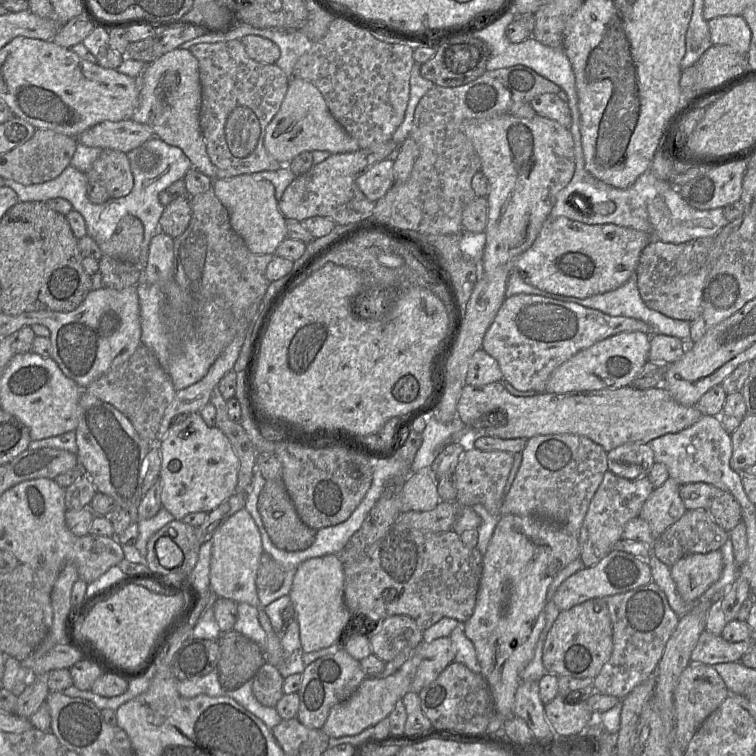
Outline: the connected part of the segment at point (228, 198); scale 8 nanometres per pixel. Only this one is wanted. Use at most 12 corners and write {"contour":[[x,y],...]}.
{"contour":[[251,174],[213,179],[232,229],[274,254],[286,218],[274,185]]}

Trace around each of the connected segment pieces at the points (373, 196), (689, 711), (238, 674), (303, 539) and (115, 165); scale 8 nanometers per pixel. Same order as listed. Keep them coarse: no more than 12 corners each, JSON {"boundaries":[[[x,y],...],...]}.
{"boundaries":[[[394,160],[370,166],[356,184],[372,202],[394,185]],[[691,662],[674,691],[676,737],[687,747],[729,696],[713,666]],[[237,631],[218,639],[220,684],[253,679],[266,662],[261,648]],[[282,479],[257,507],[277,548],[300,551],[317,530],[301,520]],[[103,149],[86,172],[111,198],[128,195],[127,153]]]}

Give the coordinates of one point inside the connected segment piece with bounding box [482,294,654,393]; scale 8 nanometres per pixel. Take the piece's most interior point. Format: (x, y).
(531, 335)

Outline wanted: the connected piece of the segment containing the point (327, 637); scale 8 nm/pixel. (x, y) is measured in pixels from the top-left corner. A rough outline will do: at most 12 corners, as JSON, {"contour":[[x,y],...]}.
{"contour":[[339,555],[302,562],[289,593],[304,652],[336,643],[352,614]]}

